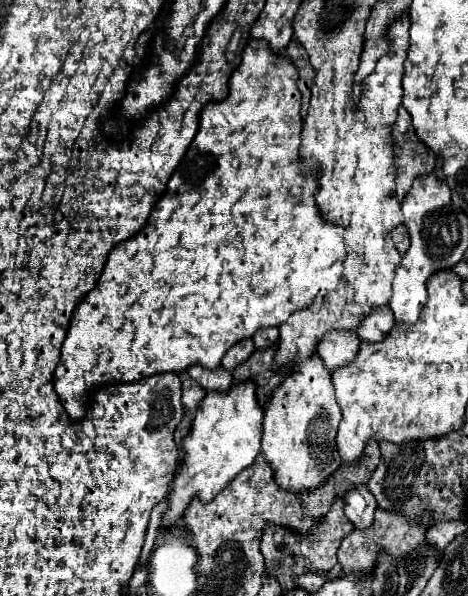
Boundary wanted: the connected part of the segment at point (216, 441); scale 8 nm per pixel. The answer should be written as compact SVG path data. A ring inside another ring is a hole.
M253 382L239 384L227 392L209 392L191 422L189 434L183 438L183 460L171 480L167 510L161 516L161 528L171 530L179 524L185 508L193 498L201 502L213 500L241 470L249 468L261 448L263 408L257 406Z

